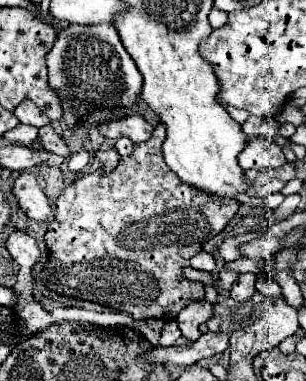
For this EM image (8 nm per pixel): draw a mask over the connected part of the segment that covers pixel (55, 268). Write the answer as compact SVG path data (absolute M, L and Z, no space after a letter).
M158 124L152 138L134 144L132 154L120 158L114 170L108 174L102 170L86 174L62 192L56 202L54 222L46 232L50 260L42 270L42 280L48 288L64 296L90 300L120 312L128 312L134 320L176 320L178 310L186 308L190 302L204 300L204 284L188 280L184 276L184 268L188 266L190 258L202 250L204 242L226 228L240 204L234 200L218 200L186 186L184 182L178 182L178 176L162 160L160 146L164 138L166 126Z

